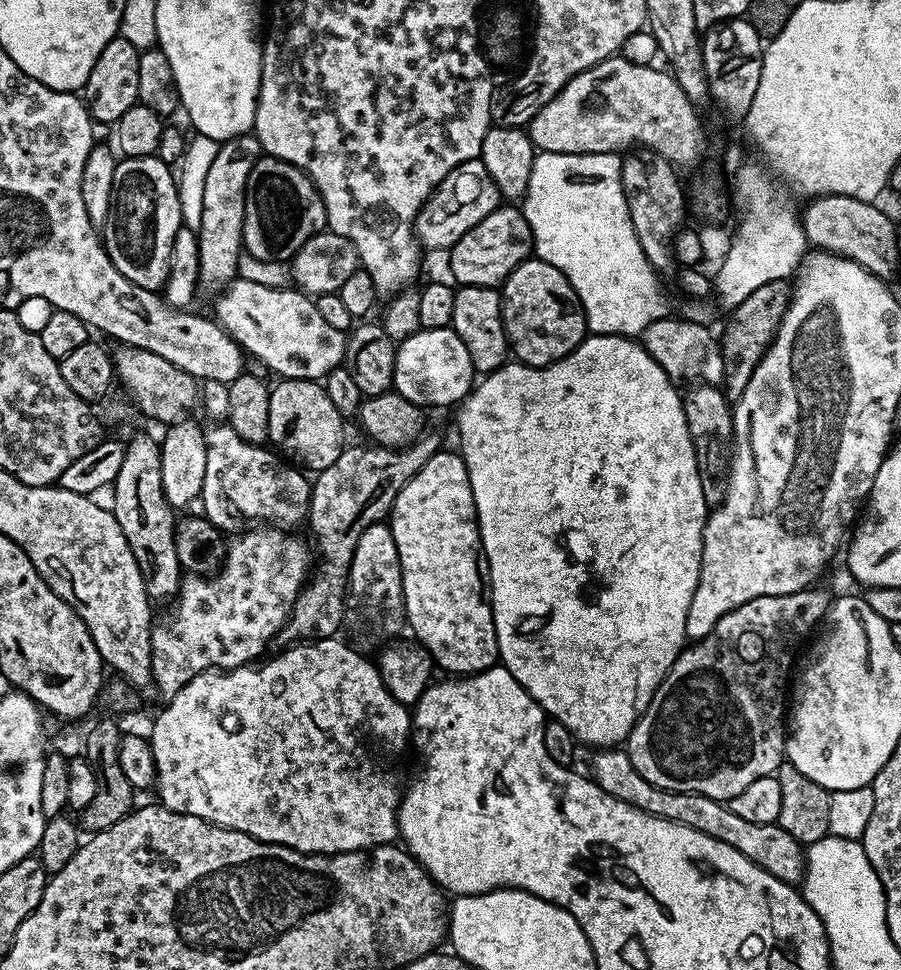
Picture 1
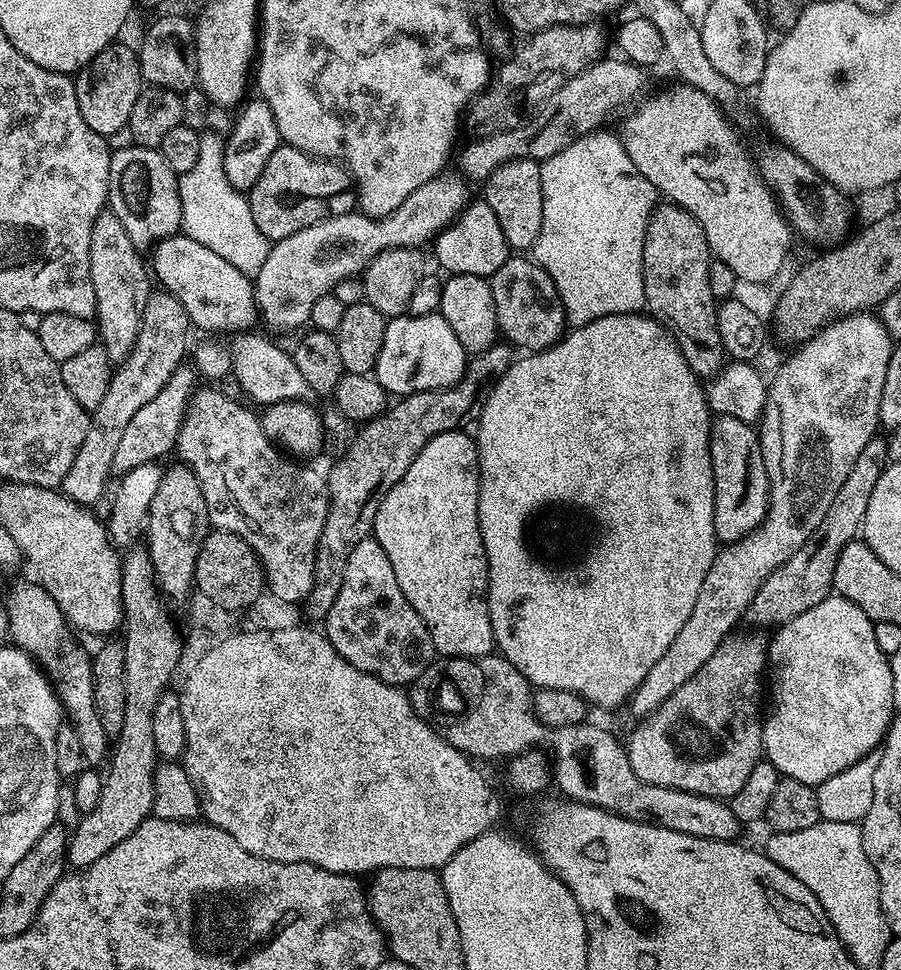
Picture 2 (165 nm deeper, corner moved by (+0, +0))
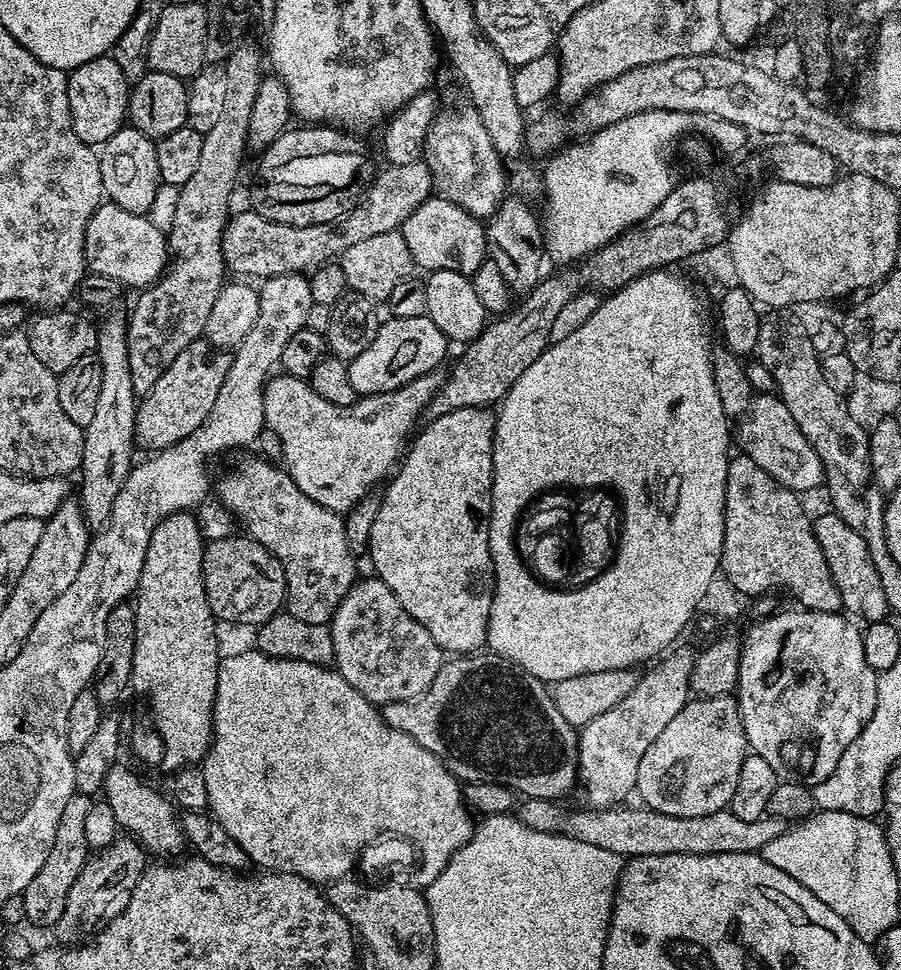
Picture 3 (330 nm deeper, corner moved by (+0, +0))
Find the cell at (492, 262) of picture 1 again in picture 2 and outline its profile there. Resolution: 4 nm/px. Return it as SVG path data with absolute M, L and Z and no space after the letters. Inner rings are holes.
M483 202L469 203L448 227L436 235L434 247L436 260L445 268L445 273L457 276L490 278L510 258L510 249L502 234L502 226L494 210L490 210L490 206Z

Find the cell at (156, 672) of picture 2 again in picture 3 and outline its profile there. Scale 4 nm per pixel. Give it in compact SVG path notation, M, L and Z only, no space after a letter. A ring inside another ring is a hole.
M127 834L117 835L106 847L89 855L82 866L70 894L66 894L66 906L62 918L54 925L54 932L61 945L75 946L87 941L105 922L110 921L126 908L138 878L142 878L146 867L146 853L137 840Z

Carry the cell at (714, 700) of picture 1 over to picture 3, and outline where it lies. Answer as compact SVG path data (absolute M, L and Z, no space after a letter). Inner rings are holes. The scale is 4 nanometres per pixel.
M735 695L726 696L710 696L707 698L689 699L688 705L682 710L678 710L678 714L674 714L674 718L670 718L666 730L662 730L662 734L658 734L658 738L654 738L654 742L650 745L650 750L646 750L646 754L642 754L642 762L638 762L638 778L634 789L635 795L641 796L643 807L661 812L666 815L677 815L678 818L698 818L699 815L712 815L715 811L722 811L731 805L734 798L734 790L738 790L738 774L742 774L742 766L744 765L745 756L749 755L750 749L748 739L744 733L744 723L740 717L740 706Z

